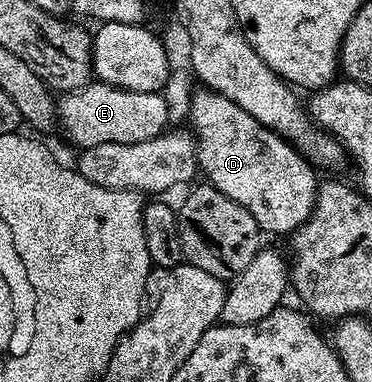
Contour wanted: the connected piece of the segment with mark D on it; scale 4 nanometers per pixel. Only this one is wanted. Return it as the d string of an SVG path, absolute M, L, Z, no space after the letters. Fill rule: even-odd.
M200 89L193 95L193 100L189 103L189 123L192 134L195 136L197 144L197 165L202 176L206 175L208 182L215 189L219 189L219 193L223 193L227 197L231 197L231 201L235 201L239 205L243 205L255 217L257 226L261 228L262 232L273 235L283 235L292 233L297 228L302 227L309 219L309 214L313 212L313 202L317 199L317 189L319 186L318 172L315 170L309 160L303 158L296 149L294 149L288 141L281 138L280 135L270 131L268 127L264 127L259 121L255 121L255 117L251 117L251 113L247 113L243 109L239 109L239 105L235 105L235 101L227 101L227 97L223 97L218 91L212 89Z

